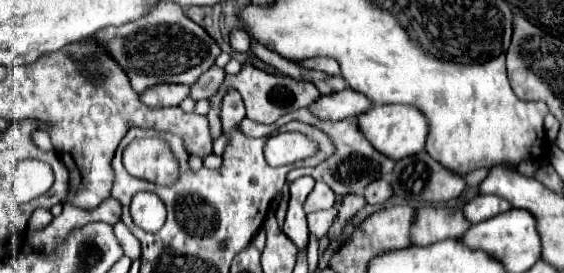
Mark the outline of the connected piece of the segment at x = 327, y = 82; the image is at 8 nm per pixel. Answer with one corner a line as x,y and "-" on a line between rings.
335,76
335,78
319,80
319,82
315,82
315,86
321,94
333,94
333,92
339,92
345,88
345,80
341,76

